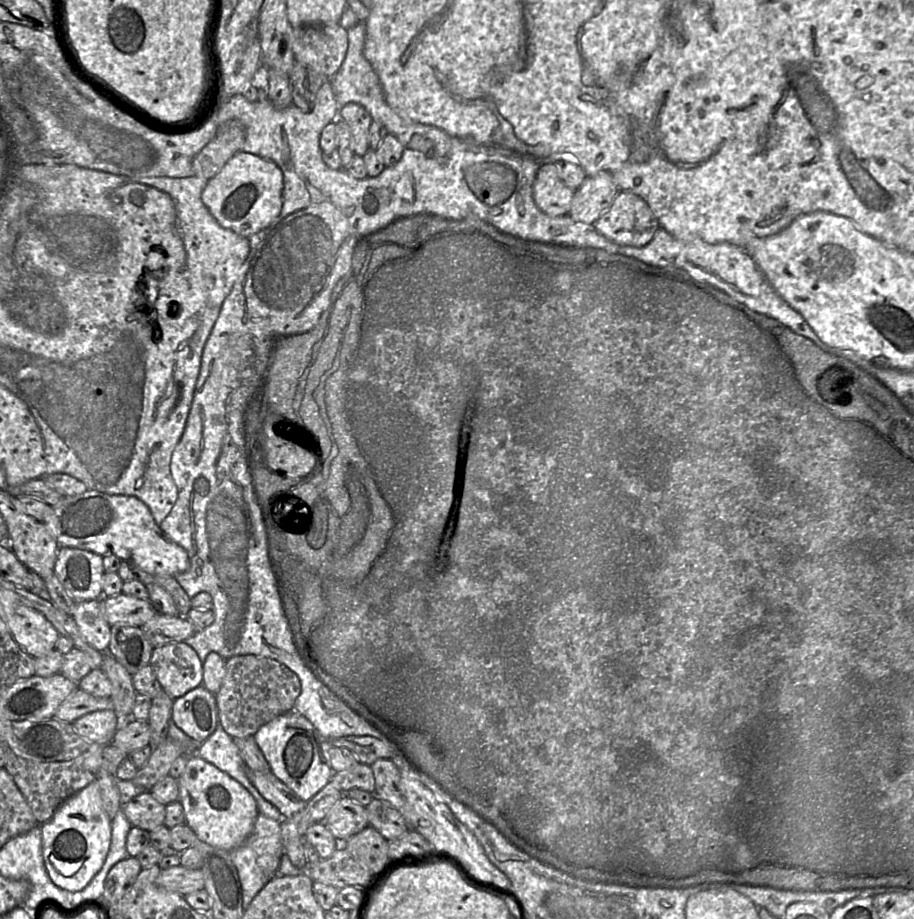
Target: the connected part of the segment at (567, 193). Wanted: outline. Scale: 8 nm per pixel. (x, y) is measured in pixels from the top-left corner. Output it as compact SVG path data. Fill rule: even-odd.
M567 162L541 163L533 185L534 200L538 208L550 217L569 215L575 192L561 179L560 165Z

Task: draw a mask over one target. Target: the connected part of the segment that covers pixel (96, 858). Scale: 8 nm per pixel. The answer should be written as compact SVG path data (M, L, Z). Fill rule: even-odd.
M95 780L63 802L51 819L41 825L43 860L51 880L67 891L85 888L102 868L112 833L112 820L104 810Z

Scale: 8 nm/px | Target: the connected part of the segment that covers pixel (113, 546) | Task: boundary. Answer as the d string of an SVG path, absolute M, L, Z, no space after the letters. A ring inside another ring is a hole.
M90 489L79 495L63 496L52 508L44 524L60 547L87 550L100 556L114 555L122 561L133 562L151 575L175 576L186 571L190 566L186 551L159 528L148 506L135 496L108 495Z

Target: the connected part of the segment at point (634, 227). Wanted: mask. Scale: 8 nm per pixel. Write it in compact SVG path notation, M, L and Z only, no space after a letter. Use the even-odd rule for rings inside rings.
M624 191L619 192L612 205L592 225L608 240L636 248L647 245L660 228L648 204Z

